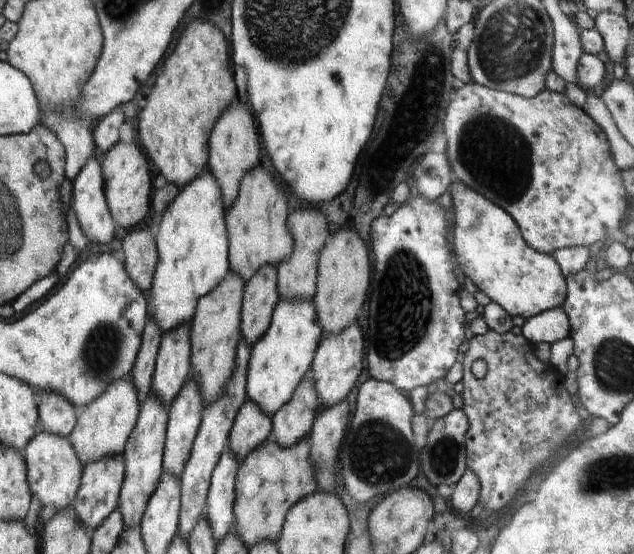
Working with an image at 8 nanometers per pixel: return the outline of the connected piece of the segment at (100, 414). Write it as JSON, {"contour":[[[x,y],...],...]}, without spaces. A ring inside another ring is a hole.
{"contour":[[[128,376],[110,385],[92,405],[75,410],[76,422],[68,438],[83,468],[106,457],[118,457],[124,453],[140,417],[140,408],[133,379]]]}

